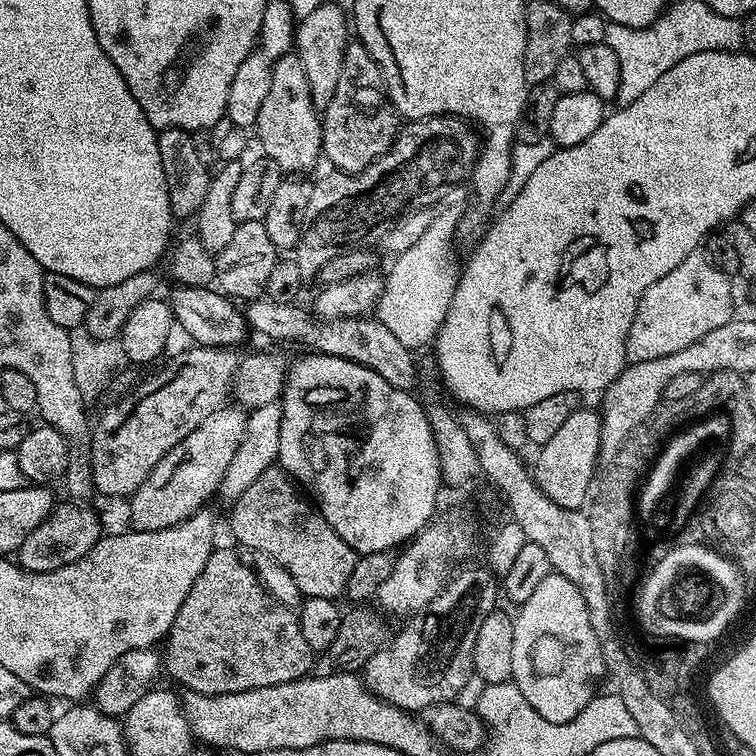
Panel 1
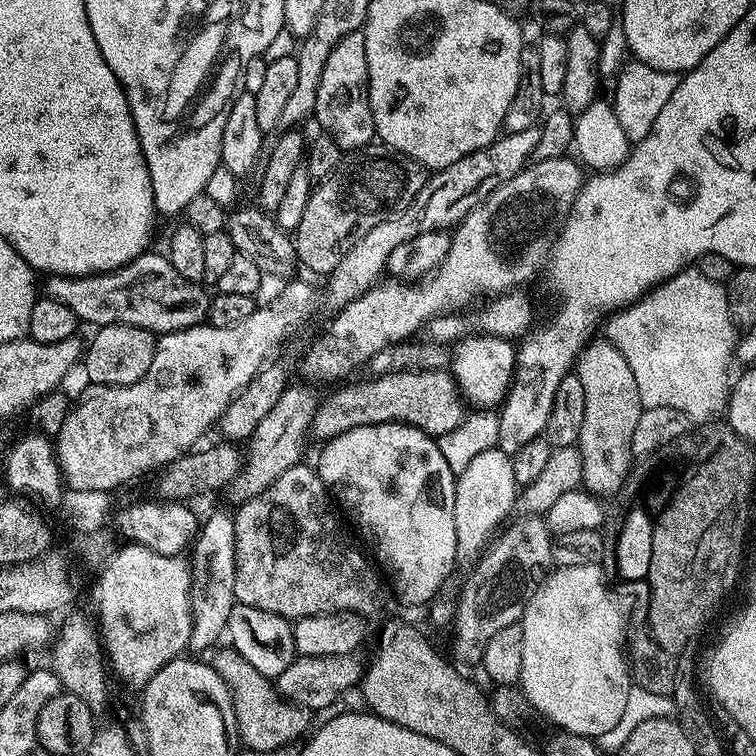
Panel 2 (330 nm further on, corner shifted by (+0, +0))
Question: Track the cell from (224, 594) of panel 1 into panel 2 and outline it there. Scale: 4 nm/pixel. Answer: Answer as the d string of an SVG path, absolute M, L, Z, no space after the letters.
M225 646L217 654L216 660L214 659L214 667L232 696L230 712L231 715L236 715L236 724L240 727L240 740L246 747L253 748L253 753L285 748L288 744L296 744L300 735L305 735L304 727L307 726L308 720L304 716L307 715L299 707L285 702L276 691L273 681L254 670L254 666L250 666L246 658L239 656L235 648Z

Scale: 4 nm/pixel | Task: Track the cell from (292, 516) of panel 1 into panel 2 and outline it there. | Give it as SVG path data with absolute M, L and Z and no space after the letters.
M304 462L295 464L293 468L286 470L280 475L269 488L262 490L262 494L248 498L245 504L241 504L235 509L233 524L234 534L236 535L236 577L234 578L234 594L236 595L236 599L241 605L244 603L243 607L245 609L256 608L262 614L269 612L275 616L283 616L289 622L295 622L307 616L330 614L331 612L369 614L368 612L375 610L376 599L380 596L380 580L376 577L377 569L374 567L373 561L369 557L368 561L360 553L359 546L344 533L344 528L340 525L339 518L332 513L333 501L330 499L328 489L325 488L324 483L320 480L319 471L315 467L307 468L306 464Z

